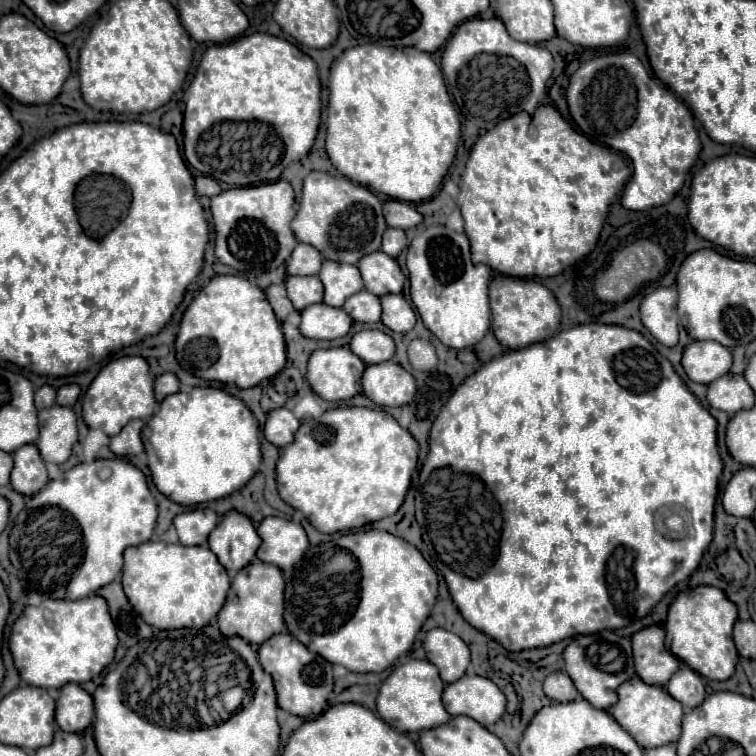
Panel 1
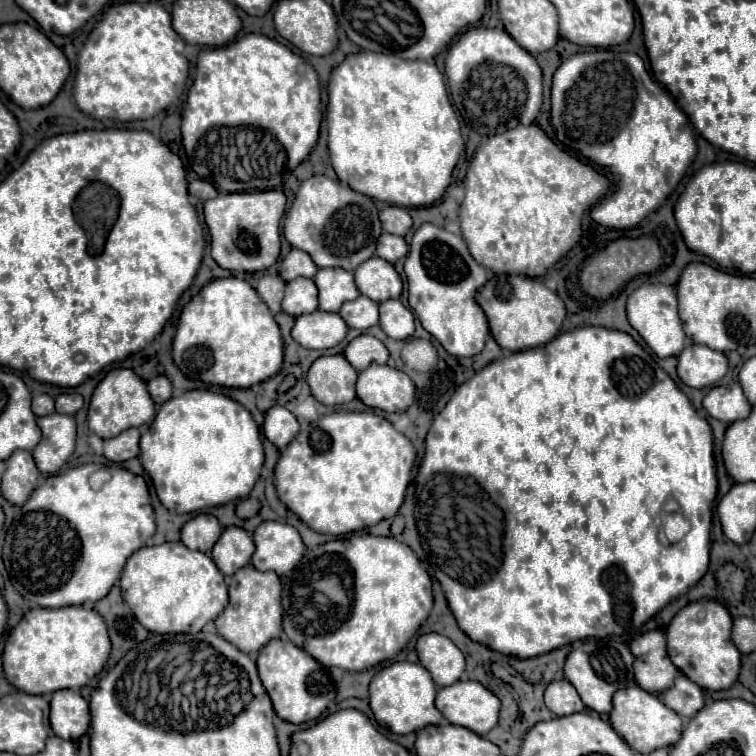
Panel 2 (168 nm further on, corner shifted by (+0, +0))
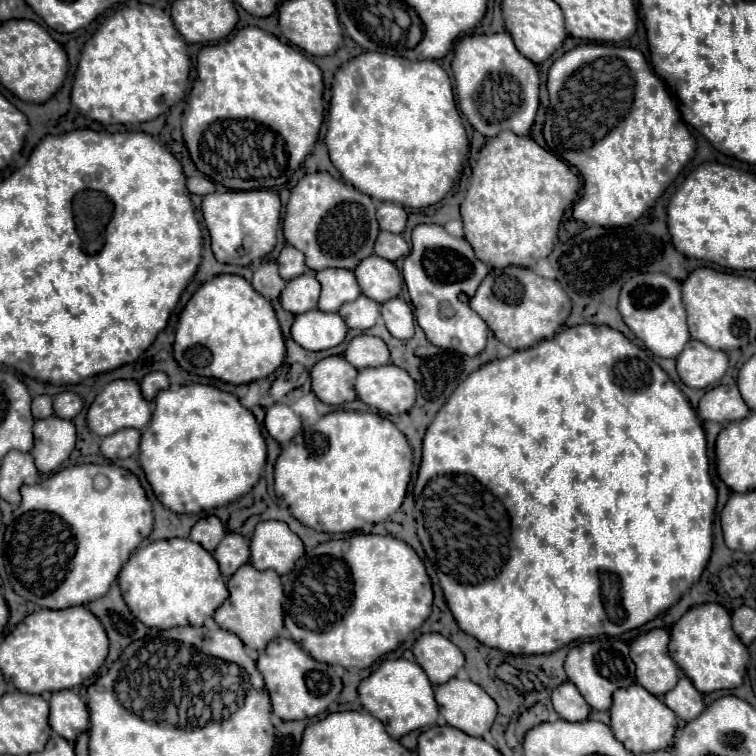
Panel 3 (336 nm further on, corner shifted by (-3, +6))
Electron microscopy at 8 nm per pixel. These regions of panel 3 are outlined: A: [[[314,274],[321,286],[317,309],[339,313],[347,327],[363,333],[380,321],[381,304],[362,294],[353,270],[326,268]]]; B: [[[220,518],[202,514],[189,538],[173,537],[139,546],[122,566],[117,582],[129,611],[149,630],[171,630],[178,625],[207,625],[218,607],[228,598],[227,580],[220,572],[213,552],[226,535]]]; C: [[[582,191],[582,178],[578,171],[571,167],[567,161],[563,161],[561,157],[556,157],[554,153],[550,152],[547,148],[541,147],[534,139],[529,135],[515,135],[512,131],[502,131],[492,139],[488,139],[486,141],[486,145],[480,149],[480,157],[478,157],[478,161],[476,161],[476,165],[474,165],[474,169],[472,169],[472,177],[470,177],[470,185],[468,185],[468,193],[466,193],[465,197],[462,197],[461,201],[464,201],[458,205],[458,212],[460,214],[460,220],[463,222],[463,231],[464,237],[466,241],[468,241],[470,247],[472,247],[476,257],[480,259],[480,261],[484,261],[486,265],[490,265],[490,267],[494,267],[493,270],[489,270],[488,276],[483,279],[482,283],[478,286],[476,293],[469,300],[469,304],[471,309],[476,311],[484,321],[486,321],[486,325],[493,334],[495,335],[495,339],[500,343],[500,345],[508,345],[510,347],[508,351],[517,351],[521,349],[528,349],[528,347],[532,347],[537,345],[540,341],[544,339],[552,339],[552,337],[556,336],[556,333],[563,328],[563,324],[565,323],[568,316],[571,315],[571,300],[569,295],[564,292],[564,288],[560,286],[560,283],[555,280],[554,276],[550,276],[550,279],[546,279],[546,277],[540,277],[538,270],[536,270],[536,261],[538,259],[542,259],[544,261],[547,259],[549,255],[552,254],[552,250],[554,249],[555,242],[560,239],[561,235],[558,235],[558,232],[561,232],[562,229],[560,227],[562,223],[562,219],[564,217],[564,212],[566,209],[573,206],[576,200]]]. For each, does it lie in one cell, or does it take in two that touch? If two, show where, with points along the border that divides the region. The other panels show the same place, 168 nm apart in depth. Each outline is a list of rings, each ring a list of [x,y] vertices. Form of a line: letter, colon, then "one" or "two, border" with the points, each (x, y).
A: two, border (361, 294), (352, 300), (344, 302), (337, 311)
B: two, border (189, 539), (197, 542), (212, 554)
C: two, border (494, 269), (504, 268), (509, 265), (526, 266), (535, 269)

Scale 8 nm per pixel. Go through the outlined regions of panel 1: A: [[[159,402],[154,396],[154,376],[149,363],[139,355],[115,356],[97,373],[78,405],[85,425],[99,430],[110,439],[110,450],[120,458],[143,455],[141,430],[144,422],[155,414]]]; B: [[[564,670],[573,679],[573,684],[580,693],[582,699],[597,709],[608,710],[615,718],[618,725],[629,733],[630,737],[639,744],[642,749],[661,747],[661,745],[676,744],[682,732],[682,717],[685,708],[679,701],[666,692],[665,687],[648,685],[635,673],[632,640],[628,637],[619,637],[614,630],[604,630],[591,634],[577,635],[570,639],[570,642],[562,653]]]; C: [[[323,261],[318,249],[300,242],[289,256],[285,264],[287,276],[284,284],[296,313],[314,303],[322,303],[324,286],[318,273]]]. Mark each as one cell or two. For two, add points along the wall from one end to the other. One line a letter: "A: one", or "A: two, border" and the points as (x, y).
A: two, border (144, 421), (140, 418), (131, 419), (111, 438)
B: two, border (635, 675), (625, 680), (616, 689), (617, 699), (609, 710)
C: two, border (287, 275), (302, 275), (317, 275)

